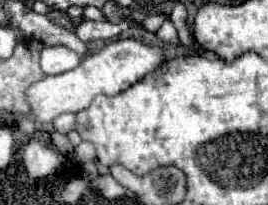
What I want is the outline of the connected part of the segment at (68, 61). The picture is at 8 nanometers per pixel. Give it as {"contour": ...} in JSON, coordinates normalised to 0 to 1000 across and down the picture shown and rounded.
{"contour":[[[164,220],[149,249],[149,317],[164,366],[216,366],[239,346],[261,346],[299,307],[299,278],[284,249],[239,229],[239,220]]]}

